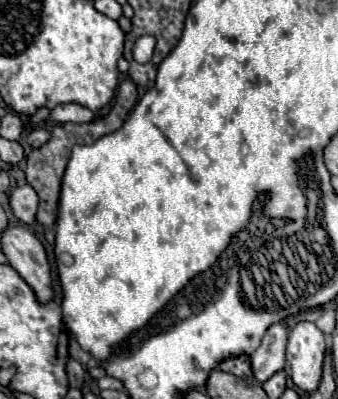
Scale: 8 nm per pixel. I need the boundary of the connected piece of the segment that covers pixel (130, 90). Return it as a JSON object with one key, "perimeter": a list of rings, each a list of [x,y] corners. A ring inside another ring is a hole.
{"perimeter":[[[125,78],[121,84],[119,84],[119,98],[115,100],[113,108],[105,114],[105,116],[99,116],[95,118],[93,122],[87,122],[87,124],[57,124],[53,126],[53,136],[51,140],[41,146],[39,150],[33,150],[29,156],[27,156],[27,168],[25,168],[25,178],[27,178],[27,184],[37,192],[39,196],[39,208],[37,208],[37,222],[41,222],[43,226],[53,226],[55,224],[55,216],[57,216],[57,202],[59,202],[59,190],[61,190],[61,178],[63,178],[63,172],[67,168],[67,162],[69,162],[69,154],[71,154],[71,148],[75,144],[93,144],[95,140],[99,140],[101,136],[105,136],[107,132],[115,132],[121,128],[121,124],[125,122],[129,110],[135,106],[137,102],[137,84],[133,84],[133,80]]]}

